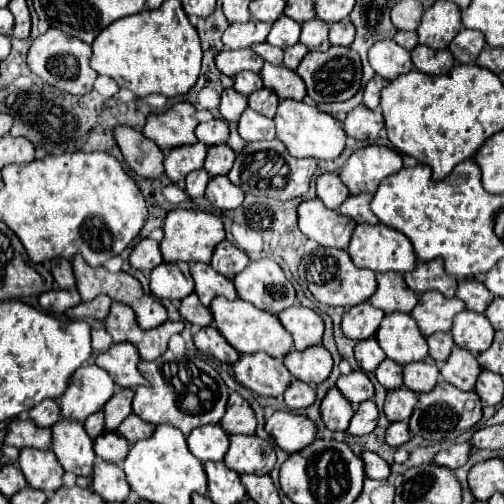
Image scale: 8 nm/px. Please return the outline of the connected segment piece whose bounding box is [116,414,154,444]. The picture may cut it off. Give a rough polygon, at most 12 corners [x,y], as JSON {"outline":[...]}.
{"outline":[[136,414],[116,428],[130,444],[150,438],[154,426]]}

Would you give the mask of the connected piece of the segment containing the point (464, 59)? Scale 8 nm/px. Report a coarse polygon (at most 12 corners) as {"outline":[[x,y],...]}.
{"outline":[[464,28],[450,44],[460,64],[476,62],[484,34]]}

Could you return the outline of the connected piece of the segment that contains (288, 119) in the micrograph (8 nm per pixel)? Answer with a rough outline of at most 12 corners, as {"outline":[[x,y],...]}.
{"outline":[[282,100],[276,138],[290,156],[334,160],[342,124],[316,106]]}

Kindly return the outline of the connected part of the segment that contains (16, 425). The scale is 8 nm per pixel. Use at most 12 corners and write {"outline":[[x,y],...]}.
{"outline":[[14,418],[4,444],[40,448],[52,444],[50,428],[30,418]]}

